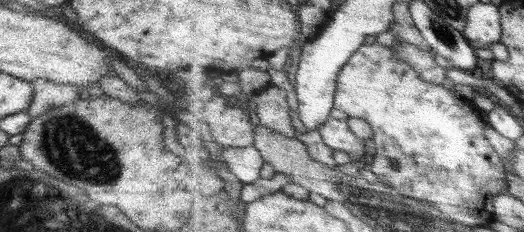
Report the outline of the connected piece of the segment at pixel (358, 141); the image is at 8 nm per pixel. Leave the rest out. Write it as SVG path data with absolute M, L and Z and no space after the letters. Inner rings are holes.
M331 118L320 128L324 143L336 150L351 153L356 162L363 160L367 153L365 140L361 139L349 126L348 120Z

